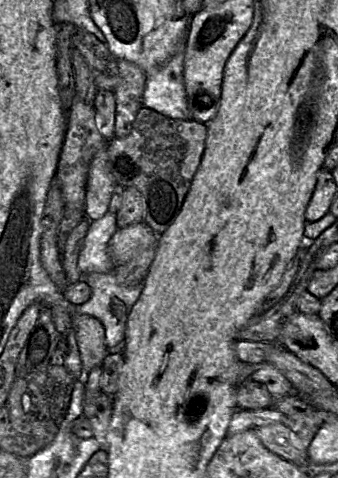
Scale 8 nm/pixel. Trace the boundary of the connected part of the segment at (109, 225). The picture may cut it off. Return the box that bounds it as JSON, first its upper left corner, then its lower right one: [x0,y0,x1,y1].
[78,211,118,280]

